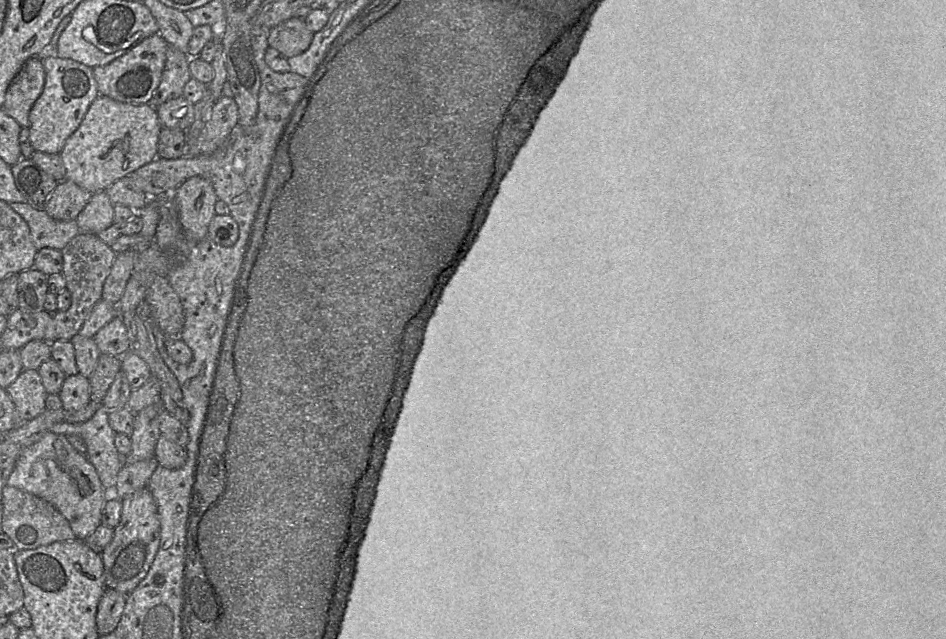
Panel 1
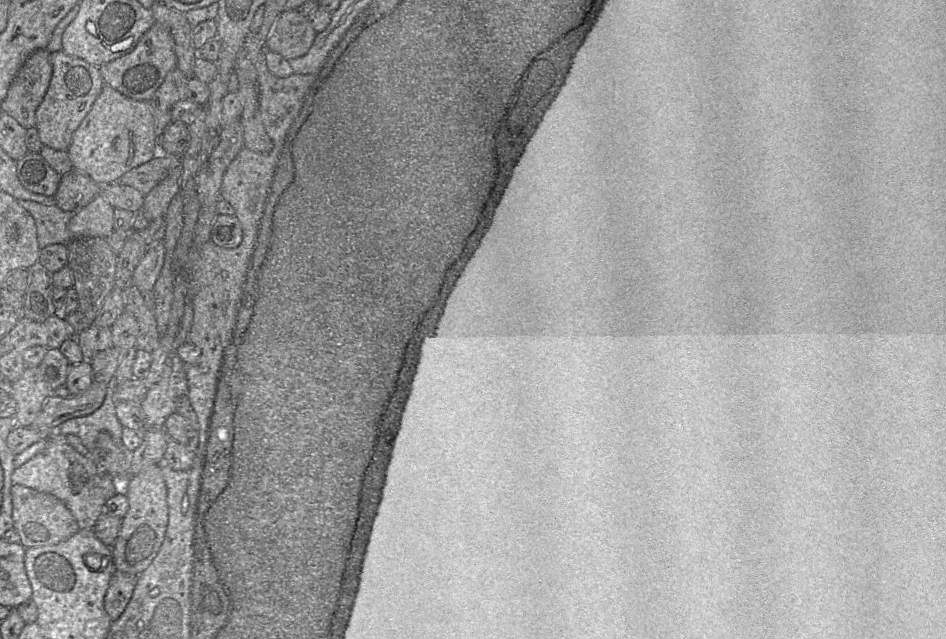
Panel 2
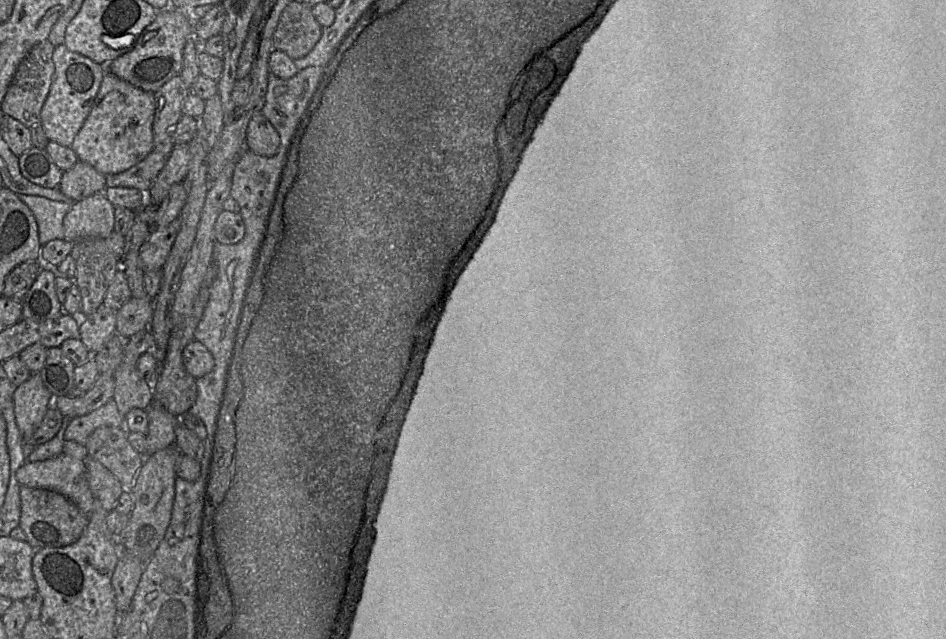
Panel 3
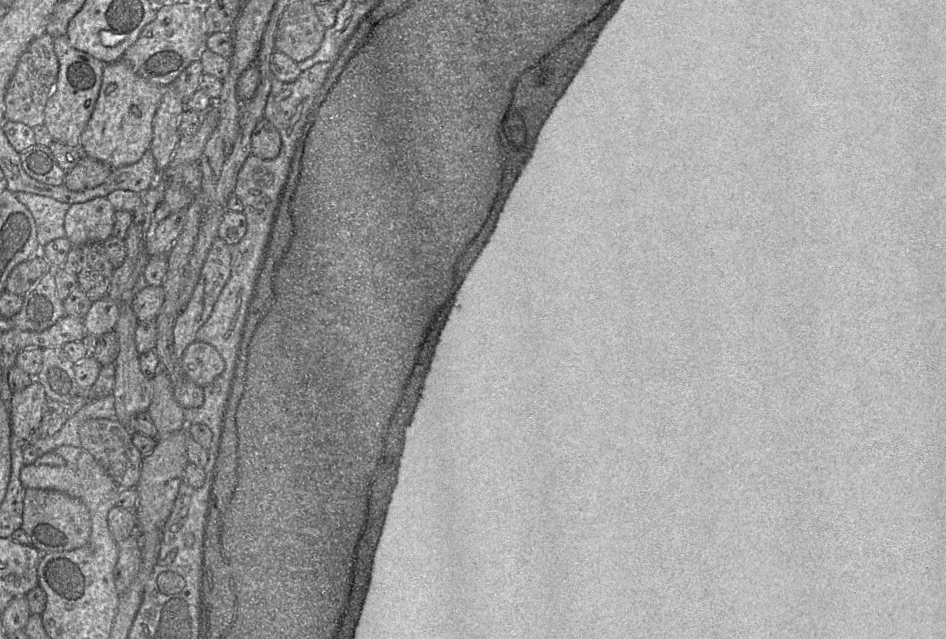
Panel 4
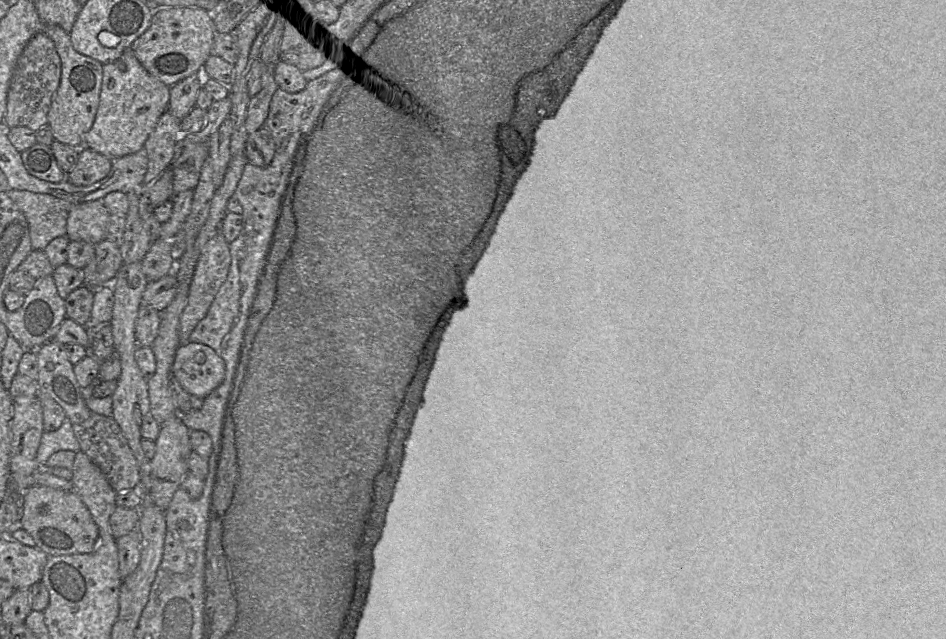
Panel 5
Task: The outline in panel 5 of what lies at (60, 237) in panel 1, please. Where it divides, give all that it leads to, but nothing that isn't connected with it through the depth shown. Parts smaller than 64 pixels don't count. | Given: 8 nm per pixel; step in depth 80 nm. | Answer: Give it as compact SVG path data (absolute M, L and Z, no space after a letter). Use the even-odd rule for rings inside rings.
M9 189L6 193L27 220L33 250L44 250L52 240L66 235L73 203L25 190Z

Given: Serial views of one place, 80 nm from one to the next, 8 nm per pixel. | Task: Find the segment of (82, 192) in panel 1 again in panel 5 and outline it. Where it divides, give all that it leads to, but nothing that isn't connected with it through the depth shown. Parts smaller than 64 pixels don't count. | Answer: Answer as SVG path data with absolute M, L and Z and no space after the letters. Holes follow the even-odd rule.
M83 147L78 161L67 173L67 180L77 186L90 186L106 178L113 160L91 148Z

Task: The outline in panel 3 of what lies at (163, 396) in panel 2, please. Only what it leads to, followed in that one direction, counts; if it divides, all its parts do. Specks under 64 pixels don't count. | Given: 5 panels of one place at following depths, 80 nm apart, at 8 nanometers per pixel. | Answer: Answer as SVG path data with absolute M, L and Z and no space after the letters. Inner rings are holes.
M212 261L205 272L190 315L181 325L174 327L171 332L158 376L152 384L154 400L176 417L181 418L184 414L189 412L197 399L196 379L187 372L183 364L182 353L184 348L194 340L194 332L203 316L204 309L209 300L210 289L215 282L217 275L218 267Z

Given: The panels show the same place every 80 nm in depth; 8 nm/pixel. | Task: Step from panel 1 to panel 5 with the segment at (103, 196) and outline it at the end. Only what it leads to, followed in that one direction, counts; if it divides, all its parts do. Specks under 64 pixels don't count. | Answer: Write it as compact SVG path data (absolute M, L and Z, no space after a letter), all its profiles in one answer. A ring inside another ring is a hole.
M102 200L76 203L69 212L66 236L96 245L106 238L110 216Z

